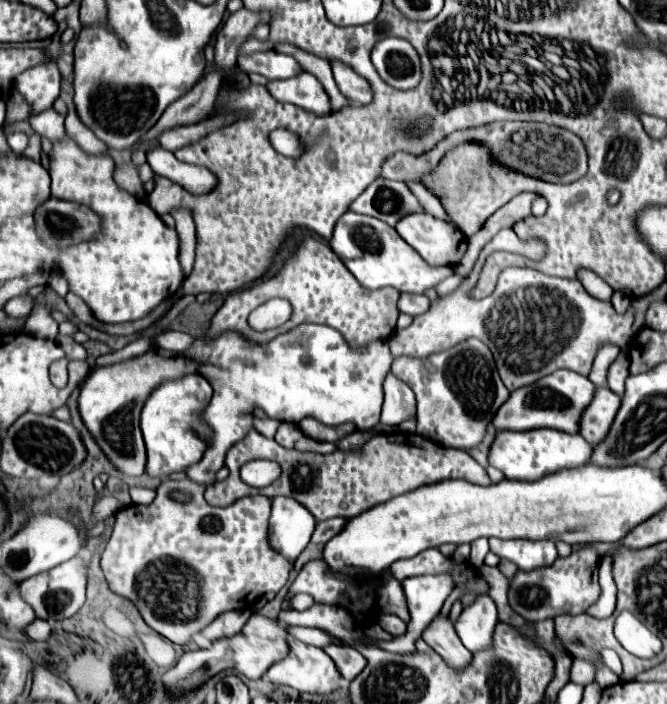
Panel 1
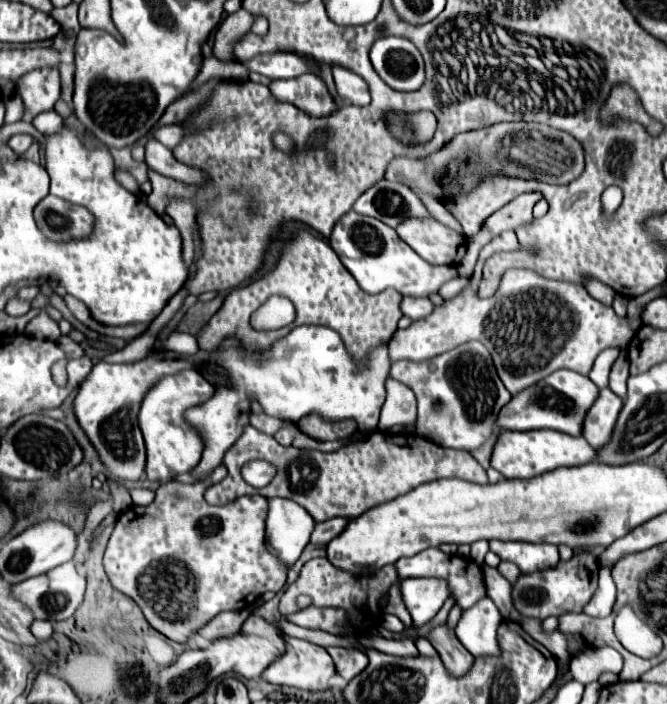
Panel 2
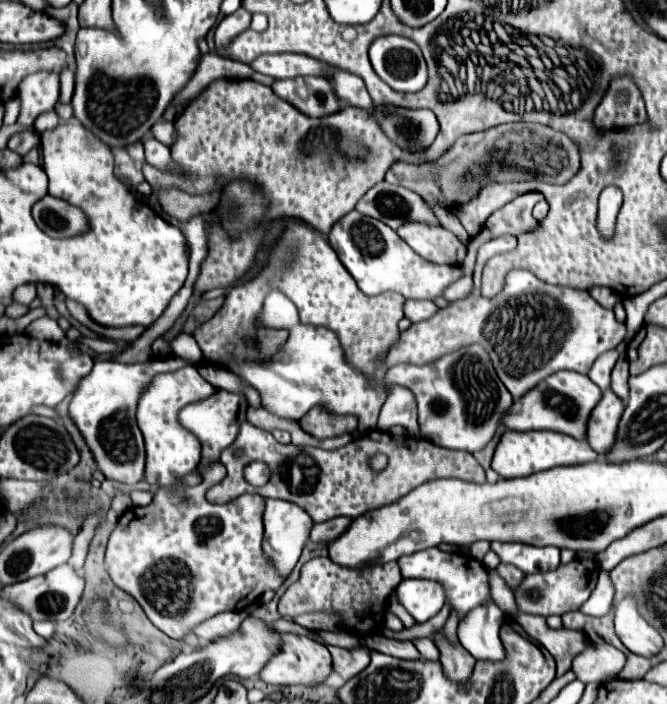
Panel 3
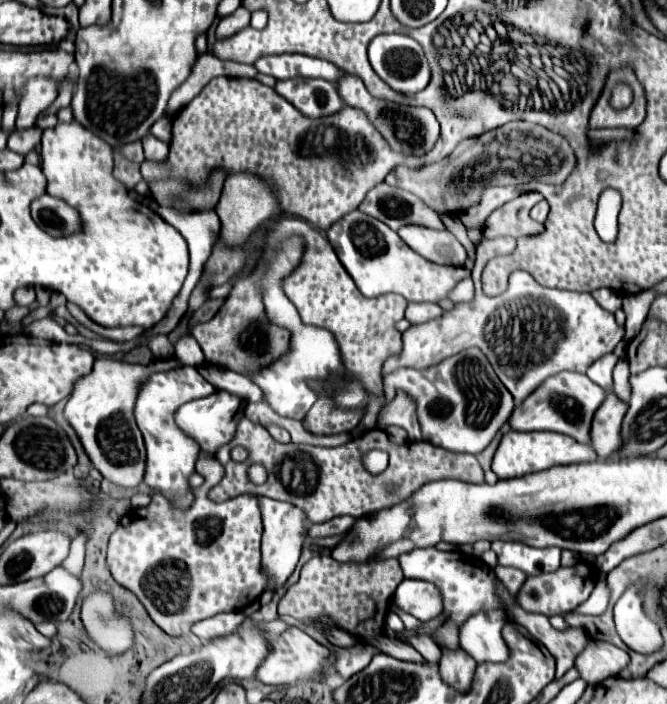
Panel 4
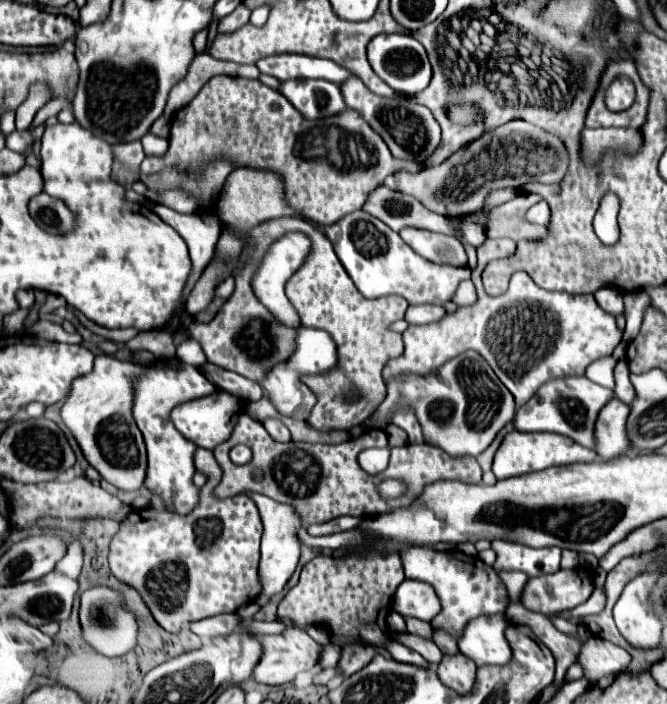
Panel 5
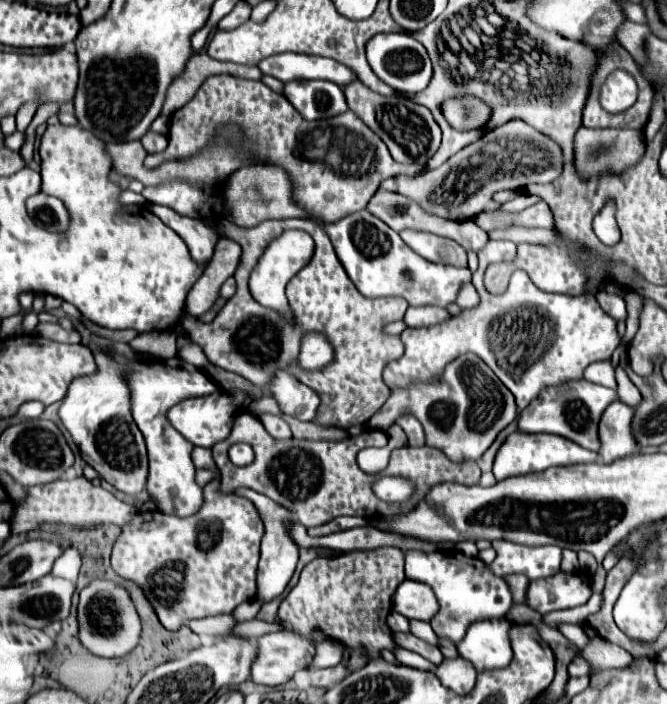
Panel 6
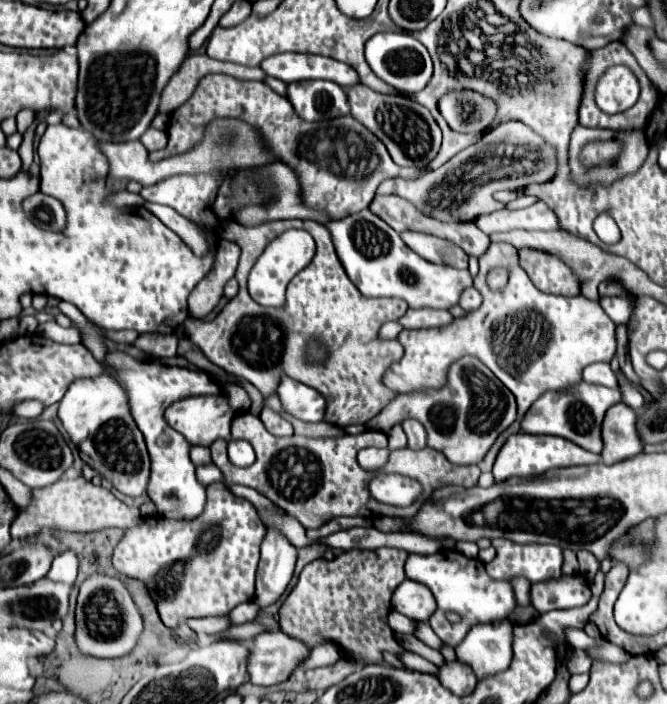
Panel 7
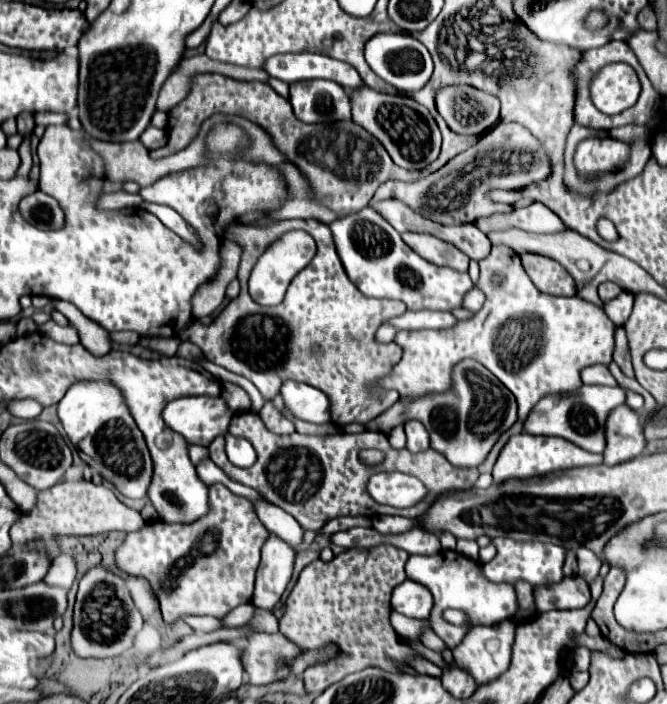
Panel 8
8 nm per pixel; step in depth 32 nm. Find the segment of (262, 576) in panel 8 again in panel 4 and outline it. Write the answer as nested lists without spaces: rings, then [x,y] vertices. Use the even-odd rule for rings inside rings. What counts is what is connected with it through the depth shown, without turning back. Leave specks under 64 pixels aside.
[[[260,496],[258,500],[260,500],[260,508],[262,508],[262,522],[264,522],[262,560],[264,560],[266,572],[276,582],[276,588],[280,588],[298,564],[300,550],[302,550],[302,544],[304,544],[304,536],[308,532],[308,518],[294,504],[286,504],[286,502],[264,498],[264,496]]]

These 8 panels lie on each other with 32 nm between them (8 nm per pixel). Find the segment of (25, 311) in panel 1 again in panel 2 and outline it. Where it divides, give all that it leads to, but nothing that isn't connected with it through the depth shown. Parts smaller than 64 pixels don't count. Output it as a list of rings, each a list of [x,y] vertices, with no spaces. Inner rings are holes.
[[[12,298],[12,300],[8,300],[8,304],[6,304],[6,312],[8,312],[10,316],[24,316],[28,310],[30,310],[30,302],[20,300],[20,298]]]

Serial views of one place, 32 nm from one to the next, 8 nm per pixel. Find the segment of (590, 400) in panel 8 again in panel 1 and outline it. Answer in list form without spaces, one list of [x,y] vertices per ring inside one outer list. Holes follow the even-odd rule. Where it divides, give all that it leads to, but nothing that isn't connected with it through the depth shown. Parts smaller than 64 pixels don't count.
[[[556,370],[536,384],[528,384],[510,394],[510,398],[502,404],[500,412],[496,412],[496,420],[492,424],[498,430],[534,430],[534,428],[556,428],[562,432],[576,434],[578,420],[582,410],[590,404],[596,386],[570,370]]]

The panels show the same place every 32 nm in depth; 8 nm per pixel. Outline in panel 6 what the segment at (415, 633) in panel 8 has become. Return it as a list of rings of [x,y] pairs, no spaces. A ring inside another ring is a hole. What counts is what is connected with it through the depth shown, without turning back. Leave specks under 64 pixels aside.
[[[390,612],[388,616],[388,626],[392,632],[408,632],[408,618],[404,618],[398,612]]]

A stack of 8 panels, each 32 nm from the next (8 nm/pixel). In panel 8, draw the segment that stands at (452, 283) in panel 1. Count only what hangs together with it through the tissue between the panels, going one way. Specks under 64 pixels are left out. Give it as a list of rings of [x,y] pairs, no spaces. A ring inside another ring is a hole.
[[[472,288],[468,294],[464,294],[464,308],[478,312],[478,308],[484,304],[484,294],[478,288]]]

